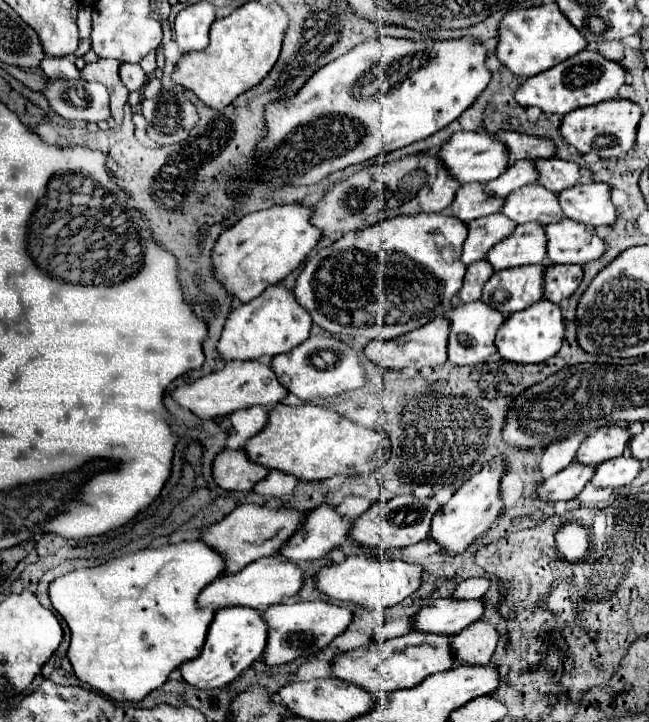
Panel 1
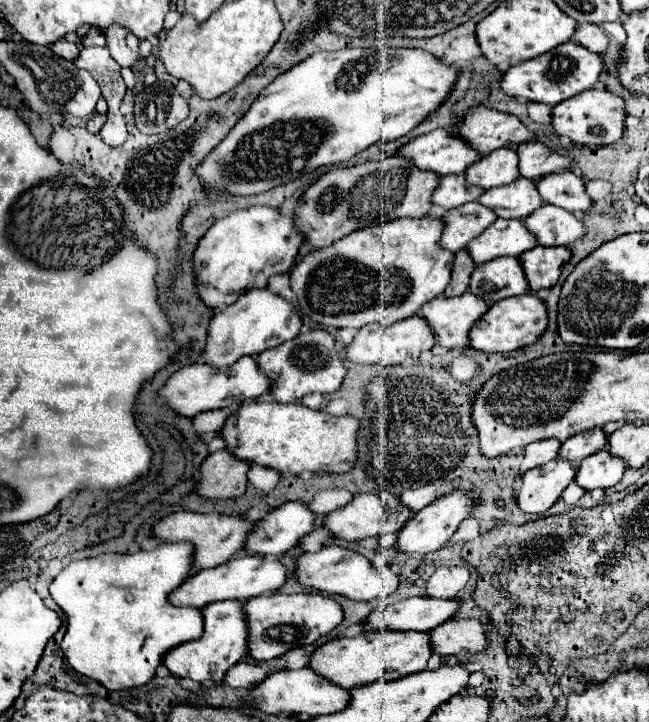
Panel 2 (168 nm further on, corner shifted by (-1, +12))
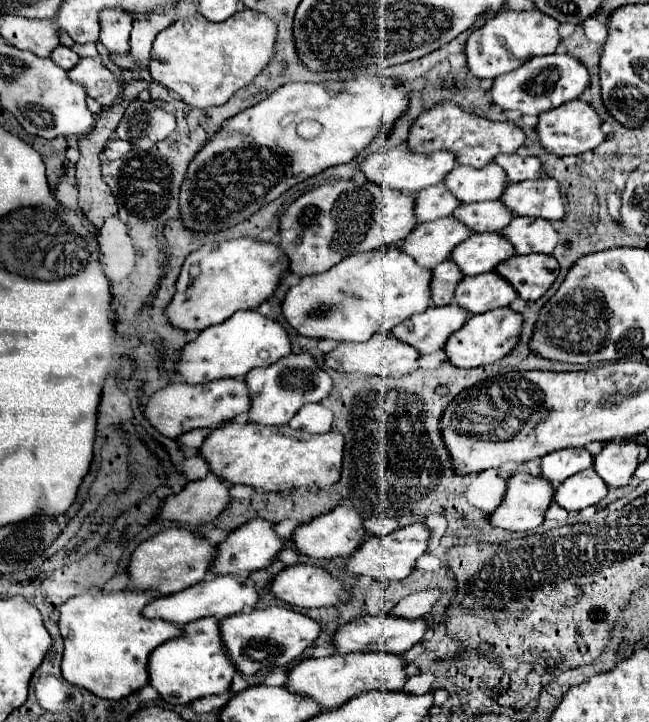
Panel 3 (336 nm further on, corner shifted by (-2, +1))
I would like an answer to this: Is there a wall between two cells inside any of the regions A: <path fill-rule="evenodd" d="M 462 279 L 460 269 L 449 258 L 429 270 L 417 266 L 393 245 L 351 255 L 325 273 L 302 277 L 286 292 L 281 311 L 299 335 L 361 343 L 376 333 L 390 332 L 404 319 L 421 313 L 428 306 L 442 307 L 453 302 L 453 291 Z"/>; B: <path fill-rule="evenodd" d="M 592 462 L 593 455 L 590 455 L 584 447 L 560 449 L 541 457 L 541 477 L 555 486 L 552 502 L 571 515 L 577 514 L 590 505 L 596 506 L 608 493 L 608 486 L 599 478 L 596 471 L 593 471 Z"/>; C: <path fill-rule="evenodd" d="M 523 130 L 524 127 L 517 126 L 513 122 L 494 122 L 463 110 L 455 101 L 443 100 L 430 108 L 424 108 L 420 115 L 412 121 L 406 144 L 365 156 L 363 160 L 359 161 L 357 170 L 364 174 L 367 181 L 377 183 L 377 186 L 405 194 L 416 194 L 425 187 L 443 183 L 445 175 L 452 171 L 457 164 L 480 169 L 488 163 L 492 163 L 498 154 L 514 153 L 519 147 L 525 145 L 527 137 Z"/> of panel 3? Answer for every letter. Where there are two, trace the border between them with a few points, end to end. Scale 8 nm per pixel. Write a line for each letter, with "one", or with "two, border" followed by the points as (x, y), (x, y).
A: two, border (431, 270), (428, 280), (428, 294), (431, 305)
B: two, border (591, 467), (589, 466), (554, 485)
C: two, border (405, 144), (409, 150), (424, 154), (435, 150), (447, 150), (453, 155), (457, 163)

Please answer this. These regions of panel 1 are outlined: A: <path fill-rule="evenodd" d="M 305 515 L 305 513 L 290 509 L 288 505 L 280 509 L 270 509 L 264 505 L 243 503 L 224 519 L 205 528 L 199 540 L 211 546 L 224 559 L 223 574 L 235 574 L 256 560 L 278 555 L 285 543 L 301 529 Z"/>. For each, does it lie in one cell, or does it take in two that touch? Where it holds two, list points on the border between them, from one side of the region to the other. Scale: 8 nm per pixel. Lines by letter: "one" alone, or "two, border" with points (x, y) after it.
A: one

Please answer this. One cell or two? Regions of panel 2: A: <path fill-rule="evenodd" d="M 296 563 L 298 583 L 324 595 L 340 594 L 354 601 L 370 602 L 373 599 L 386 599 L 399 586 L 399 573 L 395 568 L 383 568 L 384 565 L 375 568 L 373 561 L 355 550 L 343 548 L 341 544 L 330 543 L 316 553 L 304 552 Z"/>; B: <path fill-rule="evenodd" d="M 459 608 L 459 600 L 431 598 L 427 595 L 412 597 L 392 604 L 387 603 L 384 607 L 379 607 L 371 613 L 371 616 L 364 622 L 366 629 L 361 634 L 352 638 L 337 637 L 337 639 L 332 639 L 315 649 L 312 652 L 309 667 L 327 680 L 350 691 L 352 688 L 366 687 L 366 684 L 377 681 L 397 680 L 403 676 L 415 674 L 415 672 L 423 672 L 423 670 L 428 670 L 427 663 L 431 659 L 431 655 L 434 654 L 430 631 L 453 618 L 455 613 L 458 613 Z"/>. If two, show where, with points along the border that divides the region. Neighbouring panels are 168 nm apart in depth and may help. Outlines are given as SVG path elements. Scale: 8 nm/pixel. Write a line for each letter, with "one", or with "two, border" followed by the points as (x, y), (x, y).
A: one
B: two, border (366, 629), (410, 629), (429, 632)

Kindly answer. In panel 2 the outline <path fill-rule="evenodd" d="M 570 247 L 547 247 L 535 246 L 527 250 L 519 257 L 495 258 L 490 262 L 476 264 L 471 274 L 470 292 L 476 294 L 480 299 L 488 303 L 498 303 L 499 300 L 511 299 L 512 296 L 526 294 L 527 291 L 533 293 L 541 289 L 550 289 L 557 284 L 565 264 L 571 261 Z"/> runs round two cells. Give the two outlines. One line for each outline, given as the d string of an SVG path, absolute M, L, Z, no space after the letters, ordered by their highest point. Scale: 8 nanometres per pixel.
M535 246L531 250L527 250L519 256L519 261L523 265L525 270L525 276L529 281L529 289L533 293L538 292L541 289L550 289L557 284L557 280L561 277L561 273L565 264L571 261L571 249L570 247L547 247L547 246Z
M509 256L476 264L469 289L490 304L530 291L521 261L518 257Z

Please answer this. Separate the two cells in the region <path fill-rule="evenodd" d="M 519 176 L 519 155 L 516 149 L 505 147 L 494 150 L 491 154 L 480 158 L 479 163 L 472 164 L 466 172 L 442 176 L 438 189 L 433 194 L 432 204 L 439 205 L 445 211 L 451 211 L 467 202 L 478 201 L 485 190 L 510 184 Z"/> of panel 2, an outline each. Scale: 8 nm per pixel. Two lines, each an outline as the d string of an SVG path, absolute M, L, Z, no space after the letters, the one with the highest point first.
M514 148L494 150L464 172L466 180L485 190L510 184L519 178L519 155Z
M464 173L441 177L438 189L432 198L433 205L439 205L445 211L457 208L467 202L478 201L485 189L469 184Z

